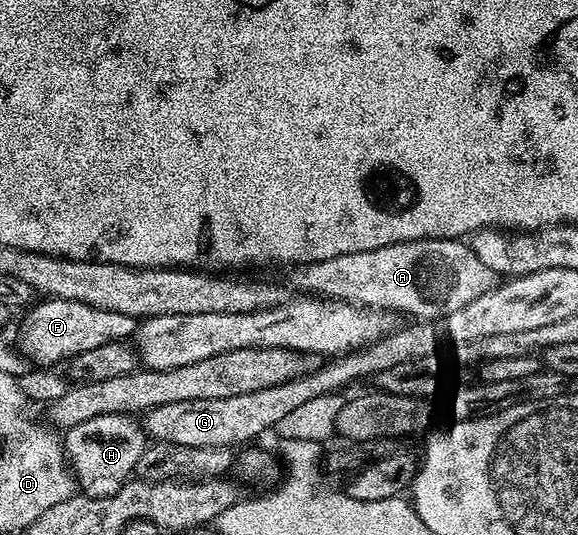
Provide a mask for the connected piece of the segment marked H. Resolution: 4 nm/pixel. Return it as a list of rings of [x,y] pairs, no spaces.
[[[106,414],[93,416],[93,420],[85,420],[85,424],[77,424],[62,435],[63,453],[67,455],[69,469],[77,483],[78,489],[89,498],[113,496],[132,477],[135,469],[140,469],[143,453],[149,449],[149,438],[144,427],[139,426],[129,414]]]

